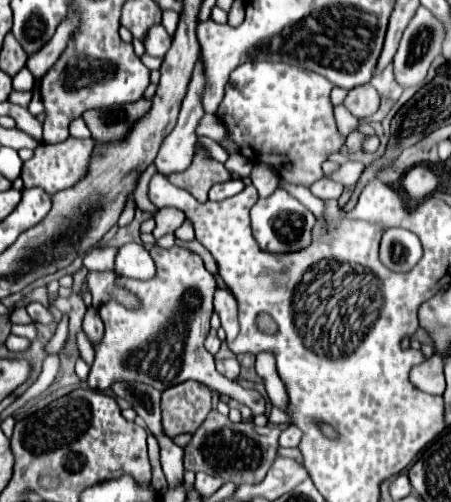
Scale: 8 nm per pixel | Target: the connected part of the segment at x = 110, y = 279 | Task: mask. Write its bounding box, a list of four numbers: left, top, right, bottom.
[86,271,138,307]

